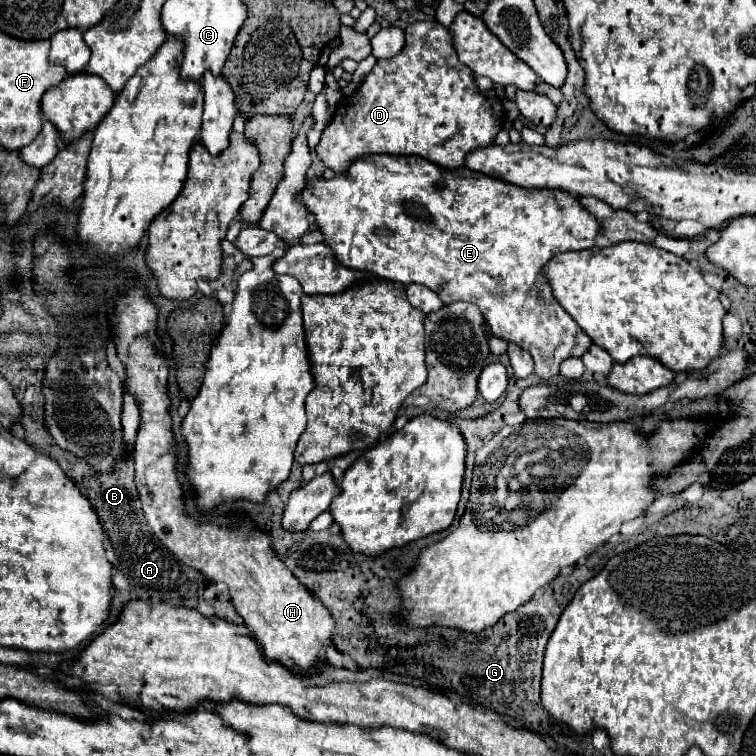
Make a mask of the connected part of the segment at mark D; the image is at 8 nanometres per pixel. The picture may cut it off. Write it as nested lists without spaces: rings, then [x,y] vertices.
[[[418,21],[418,23],[412,23],[412,25],[406,27],[406,45],[404,45],[402,51],[396,57],[392,57],[392,59],[378,59],[378,63],[366,75],[366,79],[360,83],[360,87],[352,95],[342,97],[342,101],[338,103],[338,109],[336,109],[336,115],[334,115],[332,123],[322,133],[322,139],[320,139],[318,147],[316,147],[316,153],[322,159],[322,163],[328,169],[332,169],[336,175],[344,175],[348,171],[350,163],[356,161],[356,157],[364,157],[368,153],[370,155],[418,155],[422,159],[428,159],[430,163],[436,163],[442,169],[458,169],[458,167],[464,165],[464,157],[466,157],[468,151],[478,149],[478,147],[488,147],[488,145],[494,143],[494,137],[502,129],[502,123],[504,123],[504,107],[502,107],[500,97],[496,95],[494,89],[480,91],[476,87],[474,73],[468,67],[464,67],[464,63],[460,63],[460,59],[456,55],[456,49],[452,45],[450,31],[444,25],[440,25],[438,21]]]

